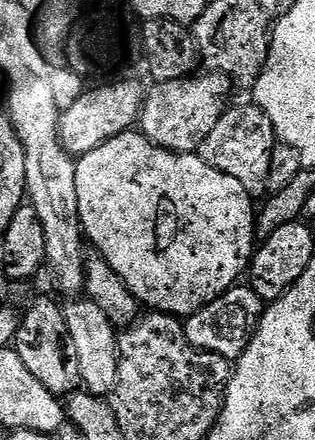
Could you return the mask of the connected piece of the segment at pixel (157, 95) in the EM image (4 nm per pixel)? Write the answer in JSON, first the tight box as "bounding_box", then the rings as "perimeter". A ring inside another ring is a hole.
{"bounding_box":[138,71,229,153],"perimeter":[[[208,71],[205,77],[196,76],[189,75],[182,81],[161,81],[145,92],[138,129],[146,140],[172,153],[196,153],[206,143],[206,135],[214,131],[229,104],[228,85],[224,82],[225,74],[219,71]]]}

